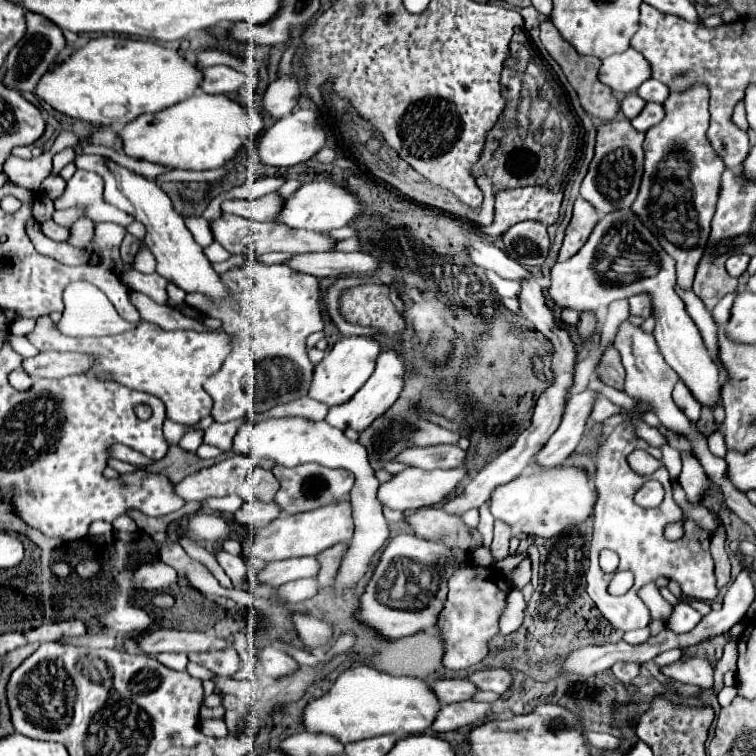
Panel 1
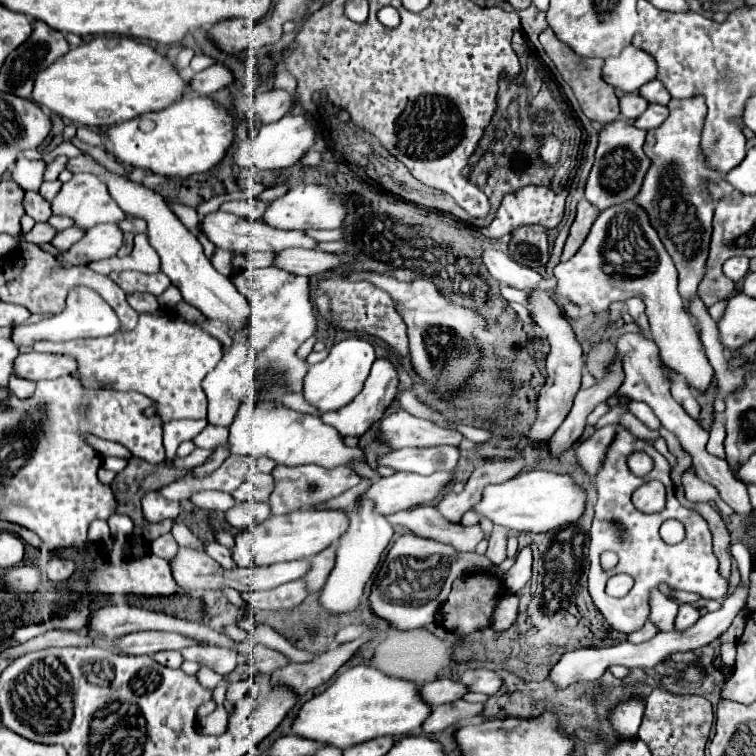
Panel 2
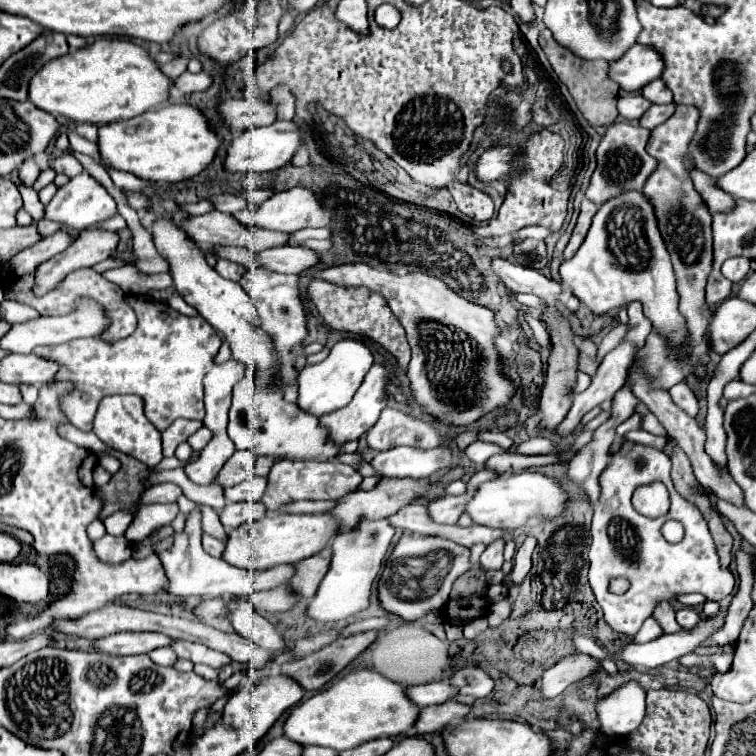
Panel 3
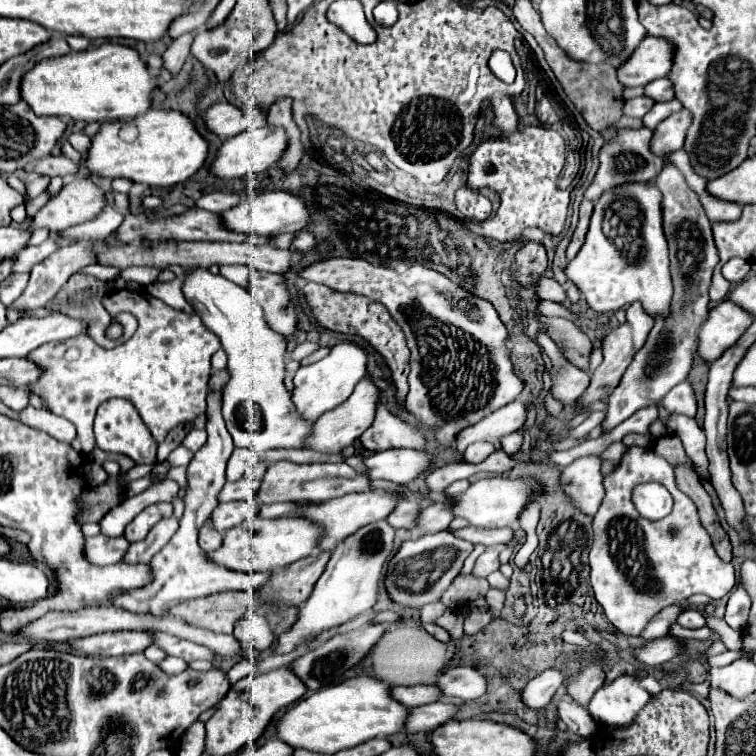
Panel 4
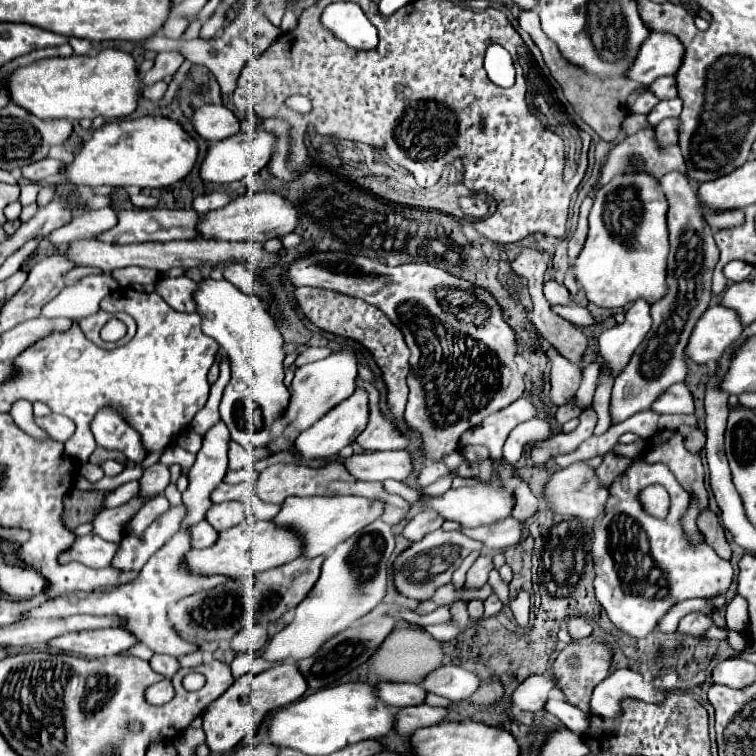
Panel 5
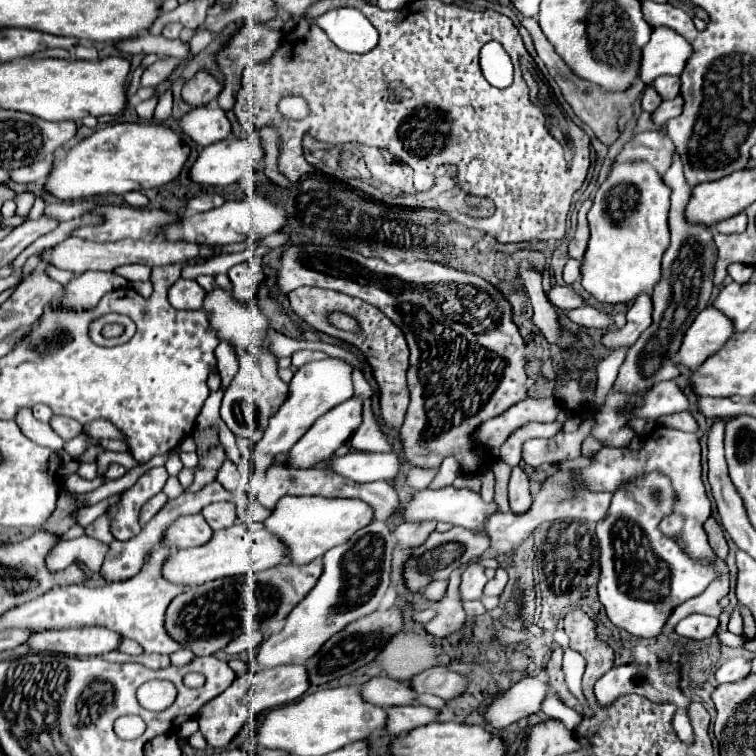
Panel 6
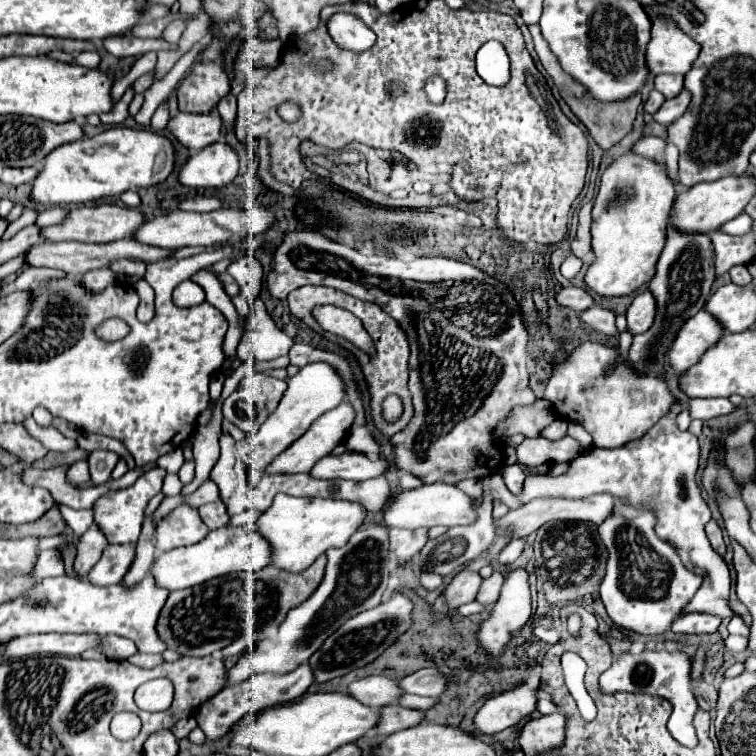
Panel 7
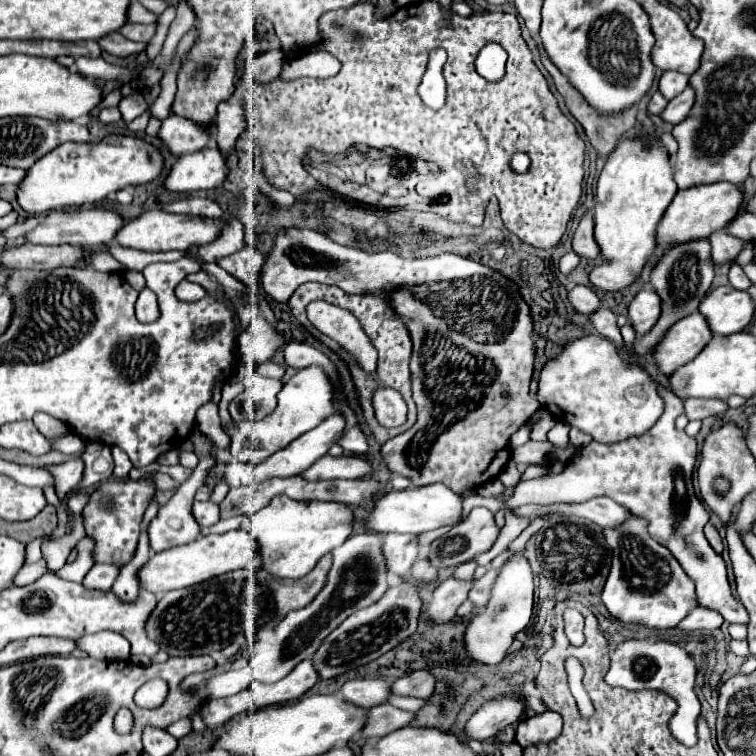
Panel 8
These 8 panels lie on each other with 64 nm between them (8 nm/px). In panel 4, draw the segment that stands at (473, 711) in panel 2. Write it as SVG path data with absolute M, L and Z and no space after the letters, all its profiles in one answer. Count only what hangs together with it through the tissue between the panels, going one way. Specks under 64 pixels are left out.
M444 702L426 704L426 706L420 706L420 708L410 708L406 730L408 732L432 732L438 726L452 720L458 710L460 710L458 706L444 704Z

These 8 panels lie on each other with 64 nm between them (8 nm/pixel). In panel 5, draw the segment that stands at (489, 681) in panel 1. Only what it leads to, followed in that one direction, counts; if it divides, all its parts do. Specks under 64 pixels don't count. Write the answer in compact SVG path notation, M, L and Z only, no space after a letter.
M442 666L432 672L422 686L432 694L460 702L470 698L480 688L480 678L462 666Z

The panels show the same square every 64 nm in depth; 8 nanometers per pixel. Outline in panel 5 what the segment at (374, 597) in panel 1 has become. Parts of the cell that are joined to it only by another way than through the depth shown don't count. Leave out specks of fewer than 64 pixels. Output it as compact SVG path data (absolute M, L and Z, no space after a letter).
M436 530L428 536L424 536L418 542L412 542L396 560L394 560L394 588L398 594L412 598L416 602L424 602L430 600L434 596L434 590L438 590L440 586L448 584L452 580L454 570L462 564L462 560L474 552L480 550L482 544L464 536L460 530L454 532L444 532L444 530Z

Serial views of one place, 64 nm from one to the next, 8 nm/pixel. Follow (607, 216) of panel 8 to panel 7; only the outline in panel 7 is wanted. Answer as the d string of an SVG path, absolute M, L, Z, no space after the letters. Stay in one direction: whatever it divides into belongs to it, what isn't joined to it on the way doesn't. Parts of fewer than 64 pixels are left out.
M624 152L620 158L616 158L608 170L602 176L600 190L594 200L592 208L592 254L594 260L586 270L584 282L588 290L596 292L598 296L606 298L618 298L628 296L636 292L640 286L648 284L656 272L656 262L660 258L660 252L666 244L666 226L670 220L670 208L672 200L676 196L674 182L668 180L664 166L656 164L654 160L640 158L632 152Z

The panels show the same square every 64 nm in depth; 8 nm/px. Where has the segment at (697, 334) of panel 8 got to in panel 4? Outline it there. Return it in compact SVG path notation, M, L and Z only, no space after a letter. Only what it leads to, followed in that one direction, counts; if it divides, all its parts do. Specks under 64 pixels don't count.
M722 300L710 310L710 318L700 328L698 354L714 362L724 350L738 342L738 338L750 328L754 316L730 300Z

